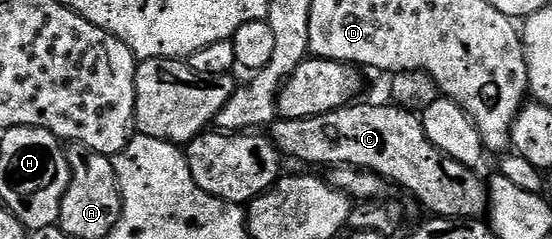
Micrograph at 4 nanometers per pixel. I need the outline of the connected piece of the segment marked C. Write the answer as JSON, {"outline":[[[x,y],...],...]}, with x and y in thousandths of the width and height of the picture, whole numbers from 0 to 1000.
{"outline":[[[636,431],[621,456],[605,456],[600,473],[582,473],[571,490],[551,498],[522,498],[513,490],[498,502],[487,527],[486,569],[496,594],[504,636],[513,661],[533,674],[549,674],[549,695],[591,690],[589,699],[611,699],[614,690],[634,690],[641,707],[663,707],[668,724],[683,724],[708,778],[730,791],[745,808],[761,854],[790,908],[841,908],[846,916],[866,916],[884,874],[884,774],[879,753],[866,745],[861,711],[841,699],[841,682],[826,682],[826,665],[812,665],[790,615],[783,615],[783,582],[768,565],[764,494],[755,473],[739,456],[726,456],[712,431],[699,439],[649,439]]]}

